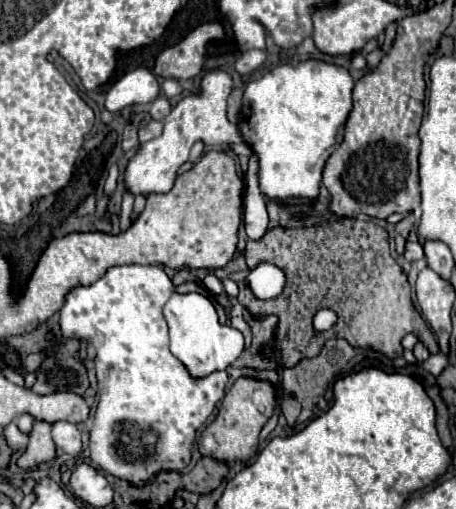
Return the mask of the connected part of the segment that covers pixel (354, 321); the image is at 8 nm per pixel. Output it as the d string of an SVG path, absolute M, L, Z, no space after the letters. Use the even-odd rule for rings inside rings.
M341 217L335 221L327 221L313 227L301 229L283 229L275 227L269 229L263 239L247 241L245 247L245 261L255 265L255 261L275 261L275 265L283 265L287 269L287 293L275 297L275 301L259 301L259 299L237 299L255 319L265 319L267 315L277 315L283 329L287 329L287 341L281 343L281 367L291 369L303 357L317 357L323 347L323 339L329 337L343 337L349 341L351 347L369 347L373 351L383 353L387 359L395 359L403 355L401 339L407 333L415 335L433 335L429 325L417 313L411 301L411 287L407 283L407 275L403 269L393 261L389 253L389 239L387 231L371 223L367 217ZM331 309L337 313L335 335L319 335L311 337L311 321L315 311Z

